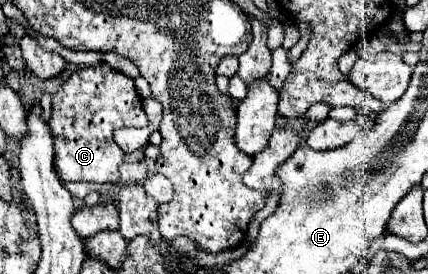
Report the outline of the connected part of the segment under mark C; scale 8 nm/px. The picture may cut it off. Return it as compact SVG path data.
M105 62L99 66L85 66L69 76L69 80L53 94L53 108L51 108L51 130L55 136L55 170L63 182L119 182L119 166L127 162L129 154L125 154L117 142L113 140L113 132L125 126L145 126L149 122L143 106L141 96L135 92L135 84L123 72L109 68Z

